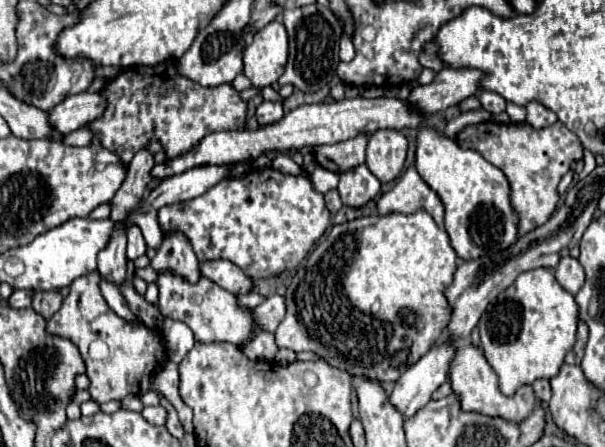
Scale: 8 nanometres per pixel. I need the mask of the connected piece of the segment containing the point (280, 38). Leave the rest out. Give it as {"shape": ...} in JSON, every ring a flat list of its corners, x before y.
{"shape":[[270,22,262,28,254,42,244,50,244,76,256,86,272,86,278,82,288,60,288,36,282,22]]}

